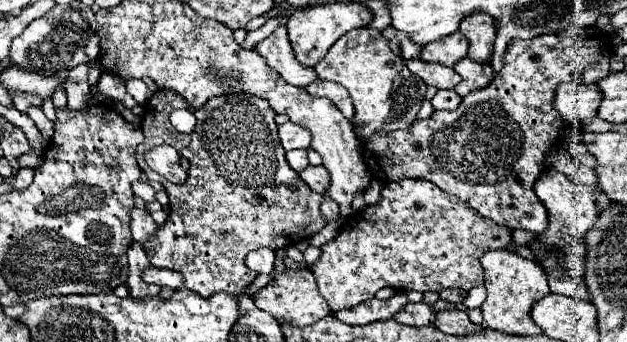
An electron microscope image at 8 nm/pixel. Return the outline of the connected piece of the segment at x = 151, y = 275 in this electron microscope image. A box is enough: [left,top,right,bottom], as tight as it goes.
[141,266,183,288]

